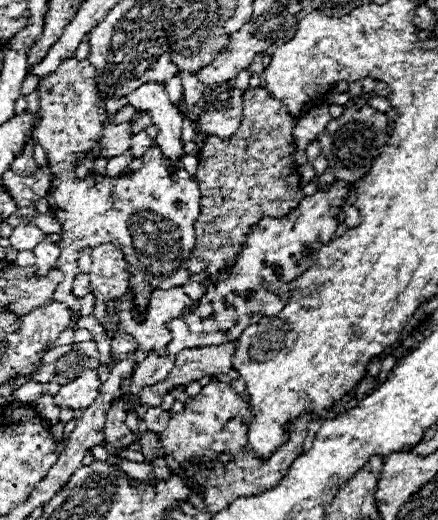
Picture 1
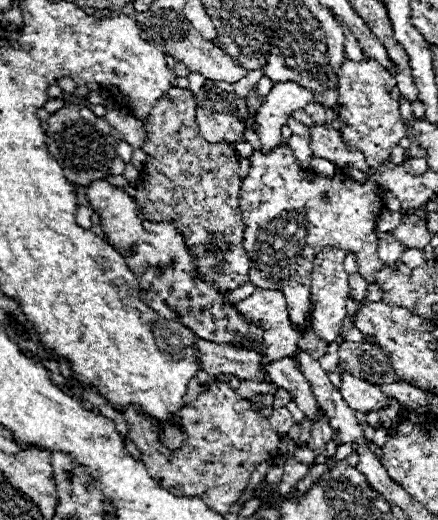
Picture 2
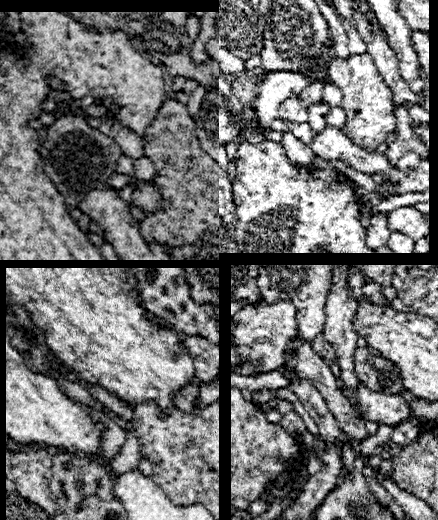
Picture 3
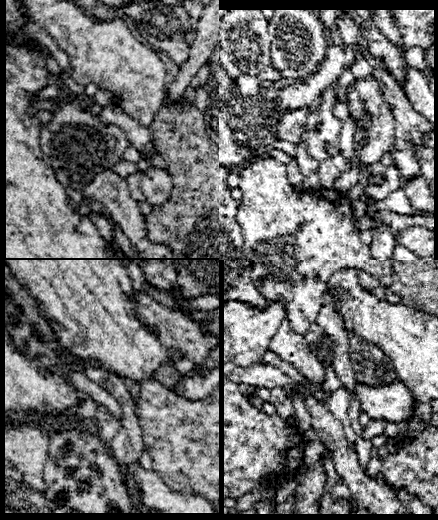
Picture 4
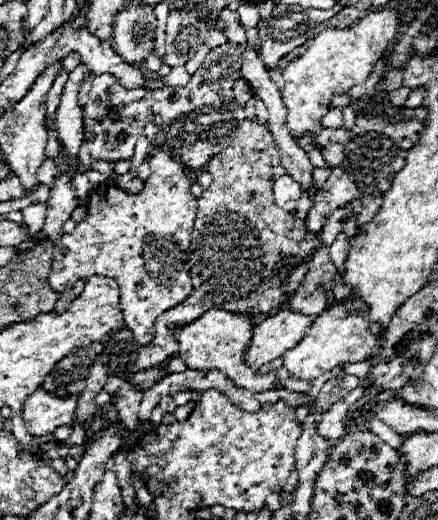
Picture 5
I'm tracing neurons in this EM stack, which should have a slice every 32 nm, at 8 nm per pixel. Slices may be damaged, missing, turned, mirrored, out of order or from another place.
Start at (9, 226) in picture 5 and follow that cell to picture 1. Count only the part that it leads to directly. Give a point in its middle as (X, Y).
(24, 236)

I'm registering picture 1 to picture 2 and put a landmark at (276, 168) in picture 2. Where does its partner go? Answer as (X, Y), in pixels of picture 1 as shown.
(161, 168)

